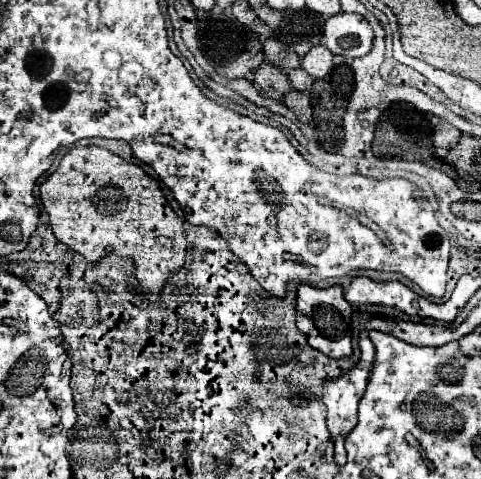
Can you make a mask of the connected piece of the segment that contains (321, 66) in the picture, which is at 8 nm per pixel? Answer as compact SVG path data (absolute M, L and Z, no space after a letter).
M323 45L313 47L301 59L301 69L307 71L313 79L323 79L331 71L331 67L333 67L333 53Z

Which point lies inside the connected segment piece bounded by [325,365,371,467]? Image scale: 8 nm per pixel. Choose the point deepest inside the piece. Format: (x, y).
(342, 417)

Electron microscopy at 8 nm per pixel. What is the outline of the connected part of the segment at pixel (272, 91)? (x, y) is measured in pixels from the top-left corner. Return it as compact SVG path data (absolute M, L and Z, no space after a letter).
M267 61L253 73L253 85L259 91L259 95L275 101L283 101L285 93L291 91L291 83L287 79L287 73L283 69L277 69L275 65L269 65Z

